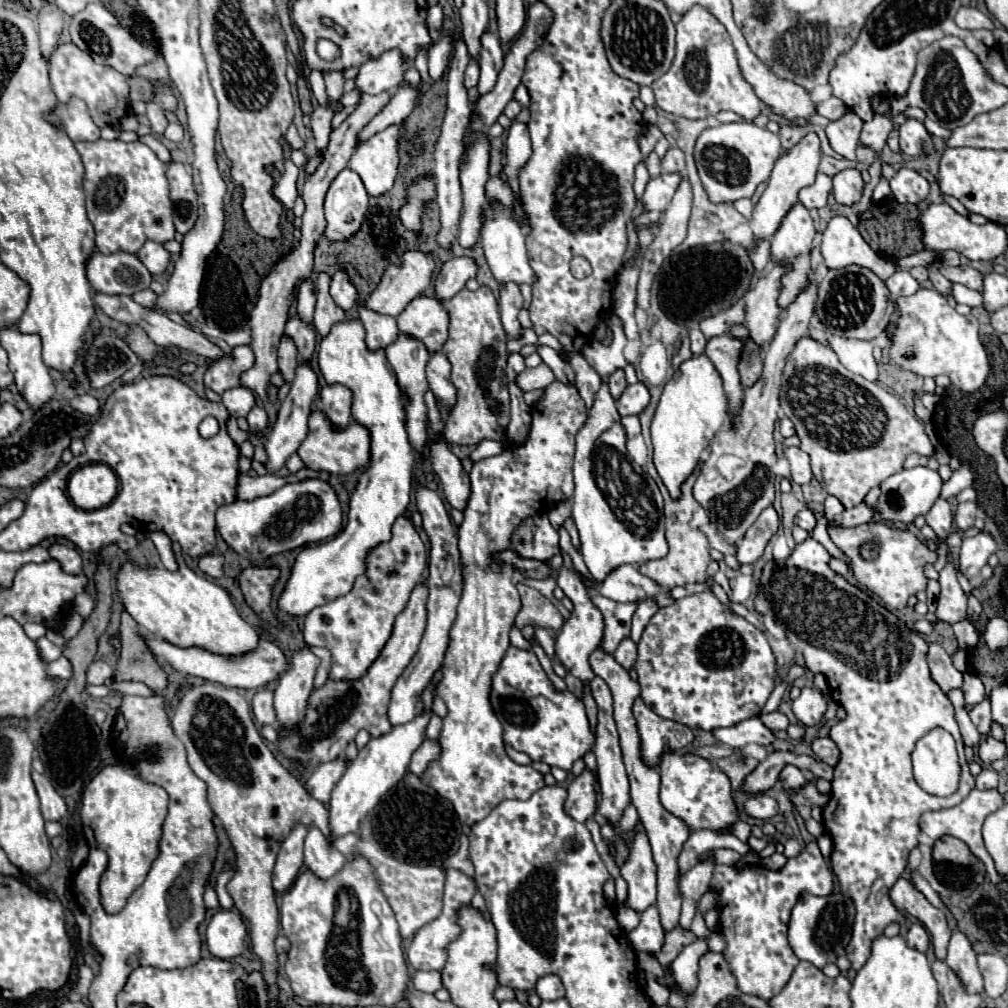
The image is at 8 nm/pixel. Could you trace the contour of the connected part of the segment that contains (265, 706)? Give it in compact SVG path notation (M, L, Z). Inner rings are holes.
M263 688L253 698L253 714L259 722L259 726L275 726L275 708L273 708L273 692Z

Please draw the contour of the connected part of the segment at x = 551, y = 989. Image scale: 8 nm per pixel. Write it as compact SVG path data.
M545 976L537 982L535 992L541 996L541 1000L559 1000L565 998L565 988L557 976Z

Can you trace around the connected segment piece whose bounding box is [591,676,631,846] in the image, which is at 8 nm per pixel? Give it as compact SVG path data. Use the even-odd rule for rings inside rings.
M595 676L591 682L591 690L593 690L593 698L597 702L597 742L593 746L593 752L597 756L597 768L599 768L599 784L601 784L601 792L603 792L603 800L599 804L599 812L611 822L611 826L615 828L617 834L621 834L621 838L627 842L627 846L631 846L629 836L625 832L621 832L619 828L619 820L623 816L623 810L627 808L627 804L631 802L629 798L629 780L627 780L627 772L621 760L621 748L619 748L619 736L617 736L617 728L615 728L615 720L613 720L613 698L611 698L611 690L607 690L607 684L603 682L603 678Z

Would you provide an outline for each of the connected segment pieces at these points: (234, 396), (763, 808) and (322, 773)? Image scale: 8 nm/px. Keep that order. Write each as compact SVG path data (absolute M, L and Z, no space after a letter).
M231 388L223 394L223 404L233 418L243 418L255 406L255 396L247 388Z
M759 794L759 796L751 796L745 804L747 812L755 818L761 818L761 820L767 820L767 818L773 818L777 814L777 802L765 794Z
M343 756L331 760L331 762L323 762L319 764L313 774L309 774L307 782L305 782L305 788L307 792L311 792L319 802L327 802L329 800L329 794L333 790L333 786L337 784L337 780L343 776L343 772L347 770L347 760Z

